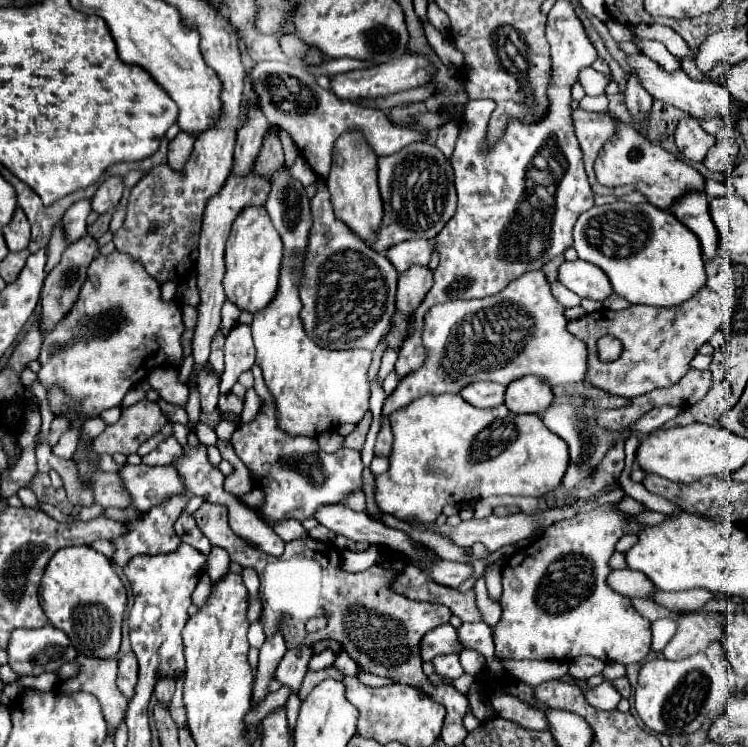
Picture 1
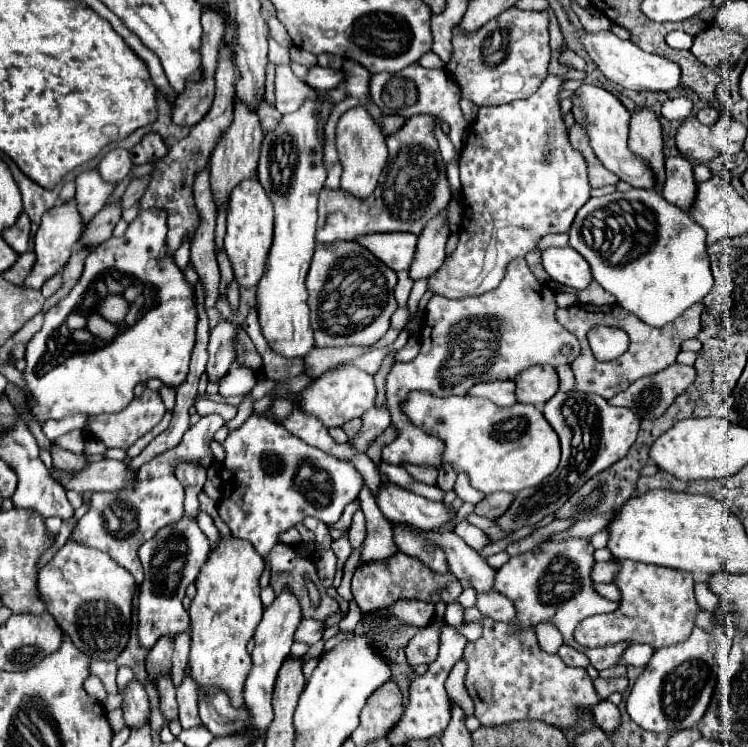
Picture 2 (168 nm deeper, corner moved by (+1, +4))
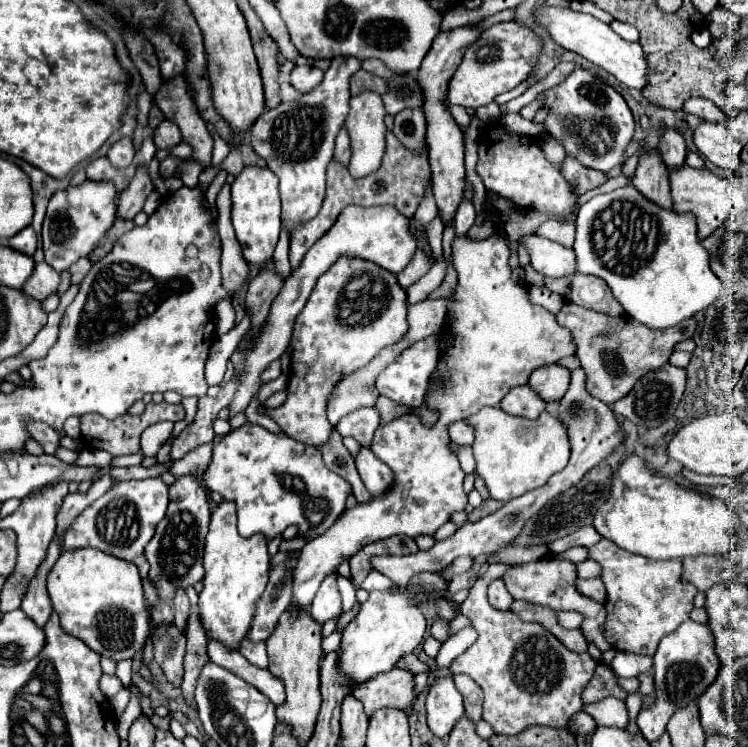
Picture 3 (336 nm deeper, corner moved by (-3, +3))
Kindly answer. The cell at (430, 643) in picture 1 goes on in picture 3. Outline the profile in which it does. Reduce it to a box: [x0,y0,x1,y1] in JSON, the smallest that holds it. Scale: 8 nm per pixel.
[353,671,413,717]

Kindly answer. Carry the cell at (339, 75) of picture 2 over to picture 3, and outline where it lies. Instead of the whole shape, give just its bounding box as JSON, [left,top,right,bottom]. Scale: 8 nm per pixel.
[291,65,323,93]

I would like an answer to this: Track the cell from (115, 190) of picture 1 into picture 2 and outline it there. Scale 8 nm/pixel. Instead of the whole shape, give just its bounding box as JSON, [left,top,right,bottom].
[99,148,131,184]

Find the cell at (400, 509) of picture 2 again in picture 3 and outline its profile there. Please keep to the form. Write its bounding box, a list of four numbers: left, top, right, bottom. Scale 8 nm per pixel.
[355,447,393,495]

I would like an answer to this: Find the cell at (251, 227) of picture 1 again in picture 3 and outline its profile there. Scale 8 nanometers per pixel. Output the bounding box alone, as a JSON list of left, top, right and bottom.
[231,165,281,269]

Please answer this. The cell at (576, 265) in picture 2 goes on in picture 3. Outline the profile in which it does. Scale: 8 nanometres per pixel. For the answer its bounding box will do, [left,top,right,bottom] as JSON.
[519,235,575,277]

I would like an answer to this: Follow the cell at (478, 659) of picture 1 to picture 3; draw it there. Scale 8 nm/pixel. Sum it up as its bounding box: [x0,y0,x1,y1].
[453,675,483,723]

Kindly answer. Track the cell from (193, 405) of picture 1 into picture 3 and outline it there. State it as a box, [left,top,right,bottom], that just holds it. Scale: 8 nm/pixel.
[205,313,251,385]

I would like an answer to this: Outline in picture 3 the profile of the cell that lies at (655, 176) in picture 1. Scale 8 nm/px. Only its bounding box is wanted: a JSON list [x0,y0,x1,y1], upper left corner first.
[539,67,635,171]

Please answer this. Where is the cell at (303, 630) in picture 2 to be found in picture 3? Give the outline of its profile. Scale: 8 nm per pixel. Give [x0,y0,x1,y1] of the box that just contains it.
[309,571,343,623]

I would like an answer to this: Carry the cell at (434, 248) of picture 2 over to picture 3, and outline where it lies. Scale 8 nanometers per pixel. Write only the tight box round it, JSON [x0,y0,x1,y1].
[417,25,481,225]

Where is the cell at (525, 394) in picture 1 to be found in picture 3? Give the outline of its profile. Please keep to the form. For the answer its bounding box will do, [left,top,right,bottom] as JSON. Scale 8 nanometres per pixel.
[529,363,571,403]

